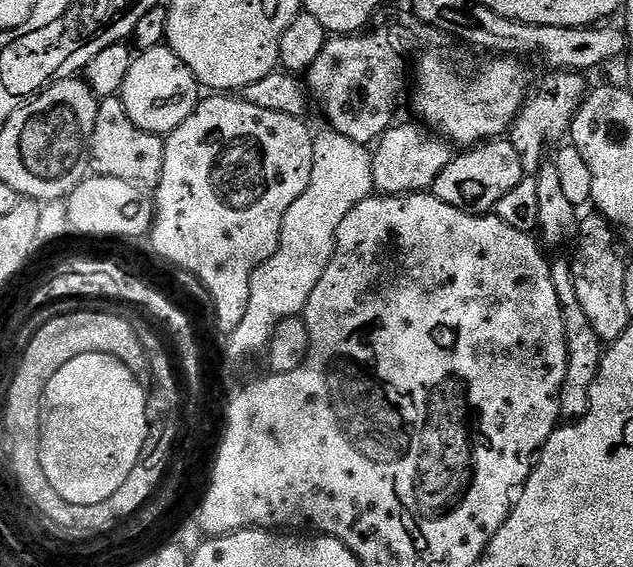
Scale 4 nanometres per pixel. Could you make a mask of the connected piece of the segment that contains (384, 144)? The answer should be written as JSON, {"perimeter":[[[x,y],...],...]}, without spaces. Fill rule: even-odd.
{"perimeter":[[[413,123],[391,126],[381,134],[371,154],[374,192],[383,195],[415,195],[428,192],[453,159],[454,148],[440,135]],[[417,126],[417,127],[416,127]]]}

